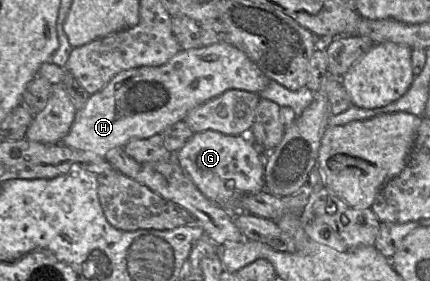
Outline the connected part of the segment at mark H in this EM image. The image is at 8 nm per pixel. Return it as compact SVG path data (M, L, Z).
M228 42L197 49L180 50L166 64L142 66L117 74L99 92L90 95L86 105L76 111L68 134L60 142L65 146L91 151L101 157L114 147L124 147L133 139L146 139L162 133L167 127L183 121L189 111L231 89L260 93L270 79L242 51Z

